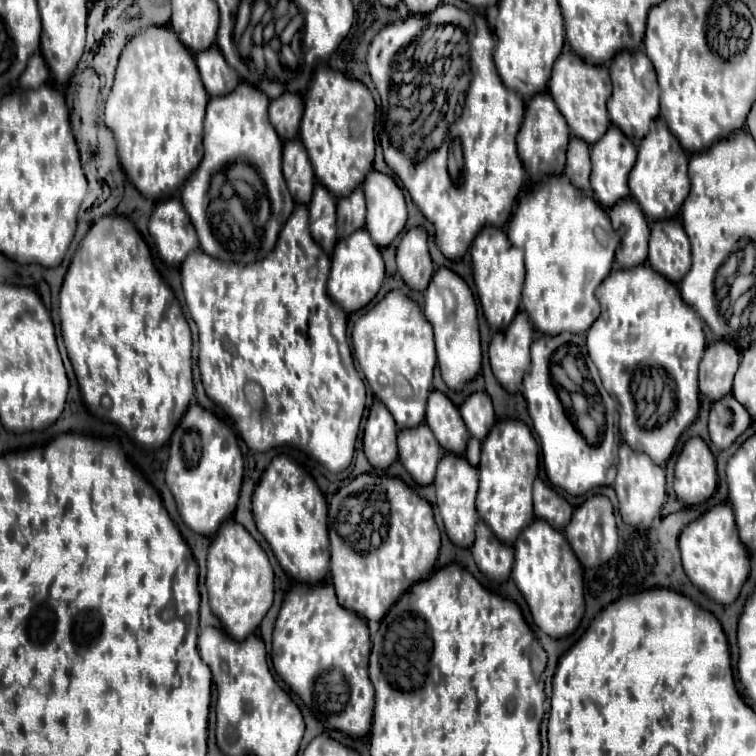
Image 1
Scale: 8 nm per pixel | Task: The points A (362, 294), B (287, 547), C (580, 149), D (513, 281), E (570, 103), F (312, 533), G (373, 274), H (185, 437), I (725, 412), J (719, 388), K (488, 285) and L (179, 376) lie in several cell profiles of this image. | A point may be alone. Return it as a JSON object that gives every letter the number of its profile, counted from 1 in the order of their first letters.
{"A":1,"B":2,"C":3,"D":4,"E":5,"F":2,"G":1,"H":6,"I":7,"J":8,"K":4,"L":9}

